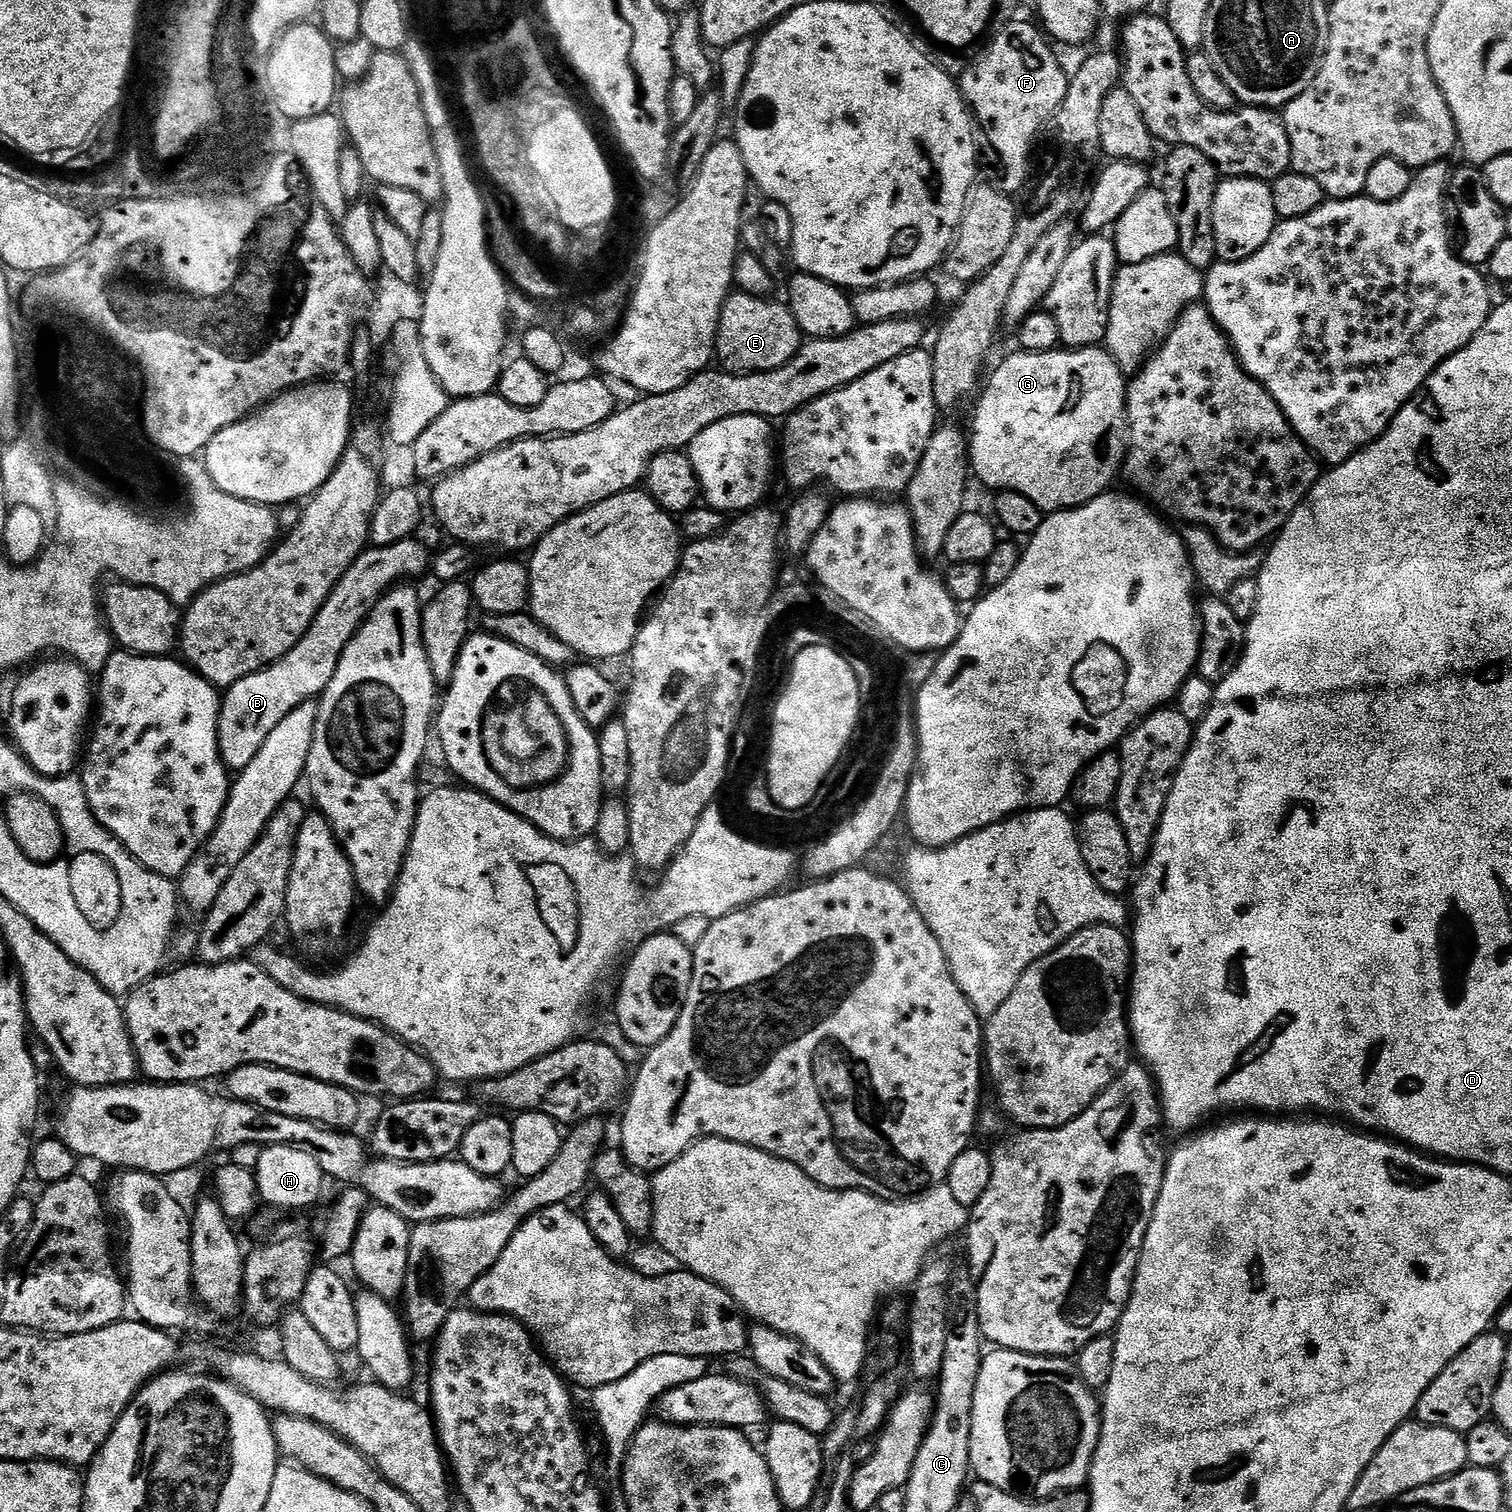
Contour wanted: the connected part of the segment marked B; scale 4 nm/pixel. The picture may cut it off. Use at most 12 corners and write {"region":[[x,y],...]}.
{"region":[[413,538],[361,552],[307,634],[223,693],[238,774],[290,710],[324,695],[383,596],[429,571]]}

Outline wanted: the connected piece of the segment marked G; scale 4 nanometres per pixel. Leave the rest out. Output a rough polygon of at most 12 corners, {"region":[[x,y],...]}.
{"region":[[1103,346],[992,372],[970,472],[1045,514],[1103,496],[1128,380]]}

